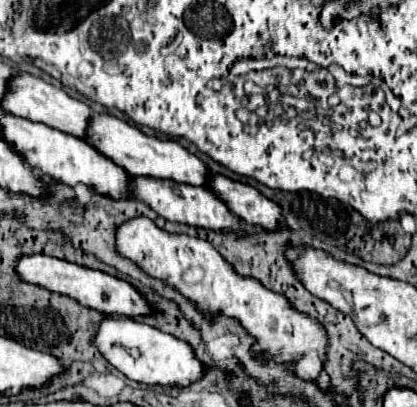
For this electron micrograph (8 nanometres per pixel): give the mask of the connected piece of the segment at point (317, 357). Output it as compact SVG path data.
M136 216L126 220L116 228L114 248L120 256L132 260L142 272L158 278L178 290L182 296L192 300L206 318L224 314L236 318L244 330L254 338L250 348L252 356L266 352L270 362L292 366L294 374L302 380L314 380L318 388L330 390L330 376L326 372L328 362L328 334L324 324L312 320L308 314L296 310L284 294L276 294L252 280L250 276L240 276L234 272L220 252L208 244L208 240L172 234L158 228L150 218Z

